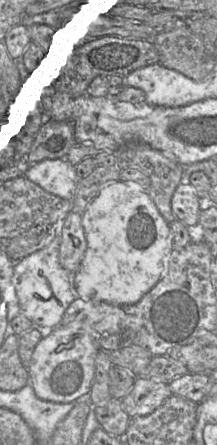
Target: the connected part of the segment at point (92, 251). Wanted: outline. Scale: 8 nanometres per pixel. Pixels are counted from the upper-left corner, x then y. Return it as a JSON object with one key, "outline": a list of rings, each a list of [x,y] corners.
{"outline":[[[117,180],[103,187],[81,214],[81,223],[86,251],[79,268],[70,273],[71,287],[81,299],[134,304],[164,276],[173,249],[170,224],[139,184]]]}

